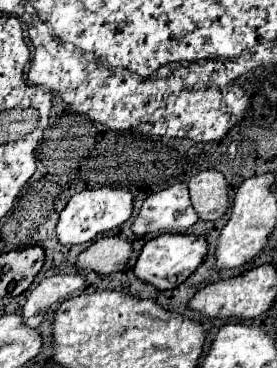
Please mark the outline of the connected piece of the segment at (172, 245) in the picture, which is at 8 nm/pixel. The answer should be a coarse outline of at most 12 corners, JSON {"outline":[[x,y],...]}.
{"outline":[[161,234],[133,268],[159,290],[177,288],[209,252],[205,236]]}

